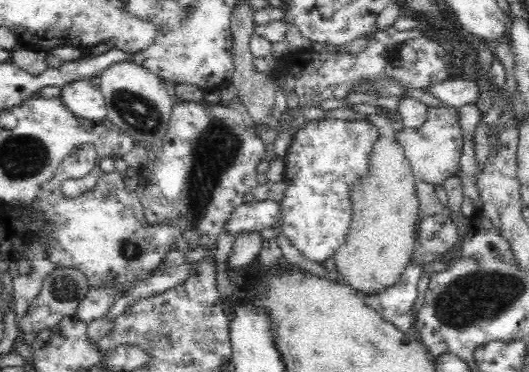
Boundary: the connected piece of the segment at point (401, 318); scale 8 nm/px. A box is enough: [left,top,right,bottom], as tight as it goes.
[363,261,422,335]

